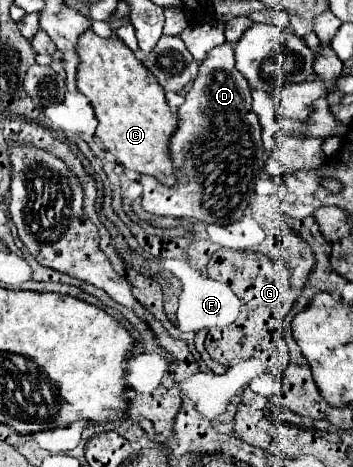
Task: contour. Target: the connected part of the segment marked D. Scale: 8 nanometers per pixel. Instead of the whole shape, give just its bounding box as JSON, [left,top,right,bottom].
[140,42,264,224]

